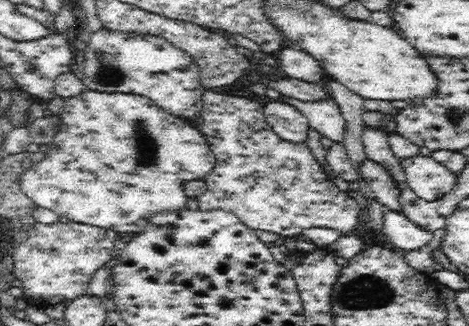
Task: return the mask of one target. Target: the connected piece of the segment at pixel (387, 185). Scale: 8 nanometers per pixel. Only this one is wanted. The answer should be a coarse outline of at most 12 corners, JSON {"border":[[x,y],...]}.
{"border":[[367,157],[360,175],[385,209],[400,212],[398,186],[390,172]]}

